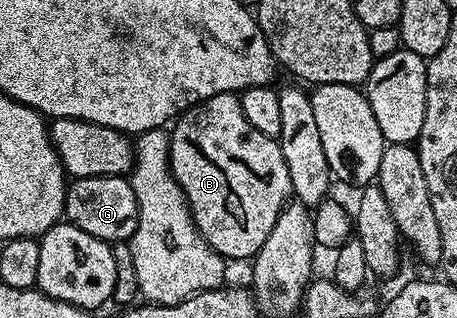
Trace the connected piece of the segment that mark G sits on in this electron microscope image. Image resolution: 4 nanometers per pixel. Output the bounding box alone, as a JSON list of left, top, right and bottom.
[64,175,139,243]

